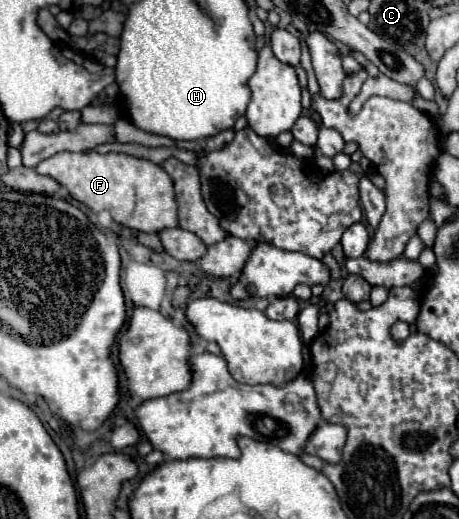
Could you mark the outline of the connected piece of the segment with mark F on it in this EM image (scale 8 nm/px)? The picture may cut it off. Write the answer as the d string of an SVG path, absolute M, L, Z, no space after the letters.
M96 150L58 152L56 156L42 160L34 170L54 178L60 186L68 188L70 196L86 204L92 212L108 210L112 220L132 230L160 232L178 224L172 178L162 170L162 166L150 160L116 152L98 154Z

